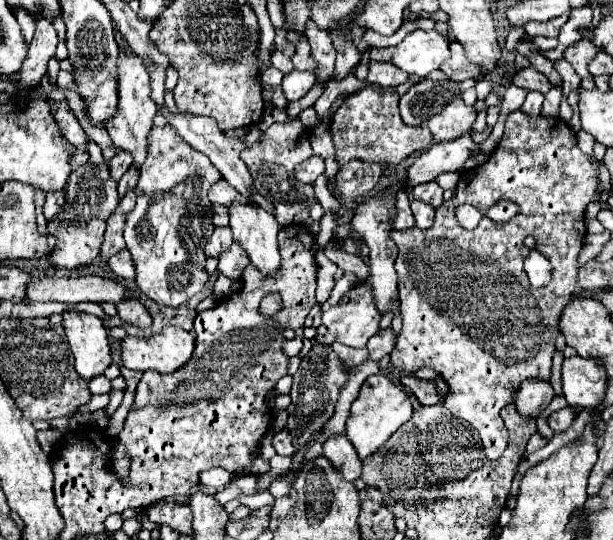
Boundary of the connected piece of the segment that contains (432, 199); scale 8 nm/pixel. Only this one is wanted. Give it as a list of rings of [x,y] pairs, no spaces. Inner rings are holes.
[[[432,180],[432,182],[428,182],[428,184],[420,184],[420,186],[414,186],[412,188],[412,196],[416,198],[416,200],[424,200],[424,202],[428,202],[430,206],[434,206],[434,208],[438,208],[444,200],[442,200],[442,188]]]

